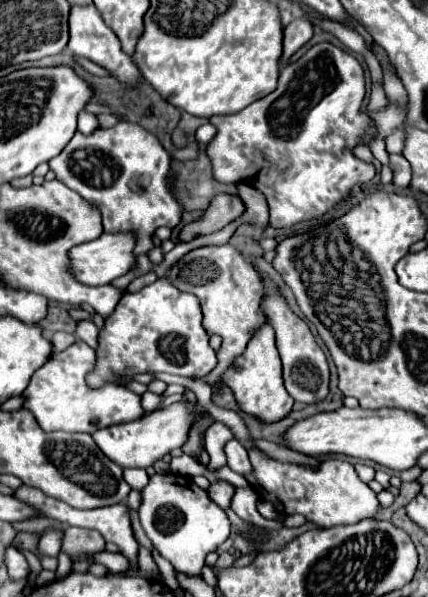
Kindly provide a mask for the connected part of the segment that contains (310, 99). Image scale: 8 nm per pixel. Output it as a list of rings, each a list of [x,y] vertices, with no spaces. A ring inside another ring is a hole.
[[[332,44],[312,46],[300,60],[282,68],[274,92],[236,114],[210,118],[210,124],[218,128],[218,134],[206,146],[214,178],[224,184],[250,182],[264,194],[270,210],[270,226],[274,228],[288,228],[298,222],[324,216],[334,204],[350,194],[352,186],[366,184],[376,176],[374,164],[364,162],[354,154],[354,148],[362,140],[374,140],[374,124],[370,122],[368,114],[360,112],[364,94],[364,70],[354,56]],[[270,170],[278,170],[278,174],[258,174]]]

